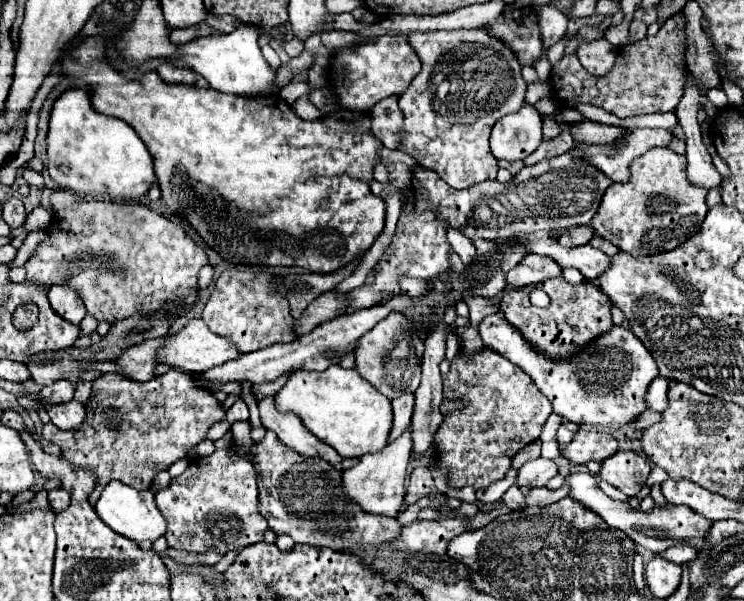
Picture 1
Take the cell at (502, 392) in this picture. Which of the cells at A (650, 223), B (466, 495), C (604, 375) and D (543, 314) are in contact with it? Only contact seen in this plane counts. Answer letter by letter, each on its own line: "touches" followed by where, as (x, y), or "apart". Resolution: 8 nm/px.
A: apart
B: touches (464, 486)
C: touches (524, 373)
D: apart

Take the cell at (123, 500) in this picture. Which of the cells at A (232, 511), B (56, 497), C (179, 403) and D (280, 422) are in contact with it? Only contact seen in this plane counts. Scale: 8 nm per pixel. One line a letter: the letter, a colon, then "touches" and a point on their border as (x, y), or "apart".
A: touches (160, 513)
B: apart
C: touches (121, 482)
D: apart

